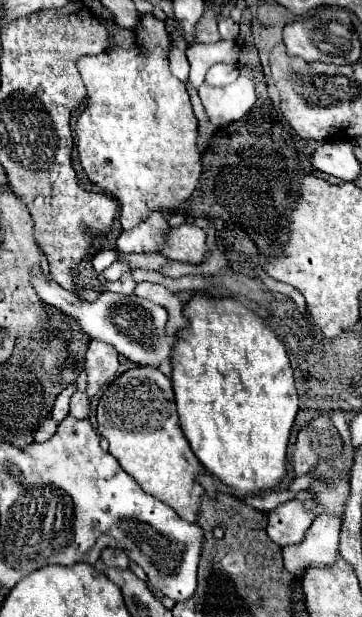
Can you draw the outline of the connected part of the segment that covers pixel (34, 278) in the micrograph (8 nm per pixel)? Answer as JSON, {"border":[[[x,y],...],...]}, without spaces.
{"border":[[[41,267],[31,269],[31,285],[35,293],[41,297],[41,301],[71,315],[91,339],[101,339],[113,345],[115,349],[119,349],[121,355],[125,355],[133,363],[159,367],[163,359],[169,359],[173,337],[165,335],[165,323],[169,315],[161,305],[155,305],[147,299],[139,299],[135,295],[117,295],[109,291],[101,293],[101,297],[95,303],[89,303],[89,301],[79,299],[71,291],[63,289],[49,275],[45,275]]]}

